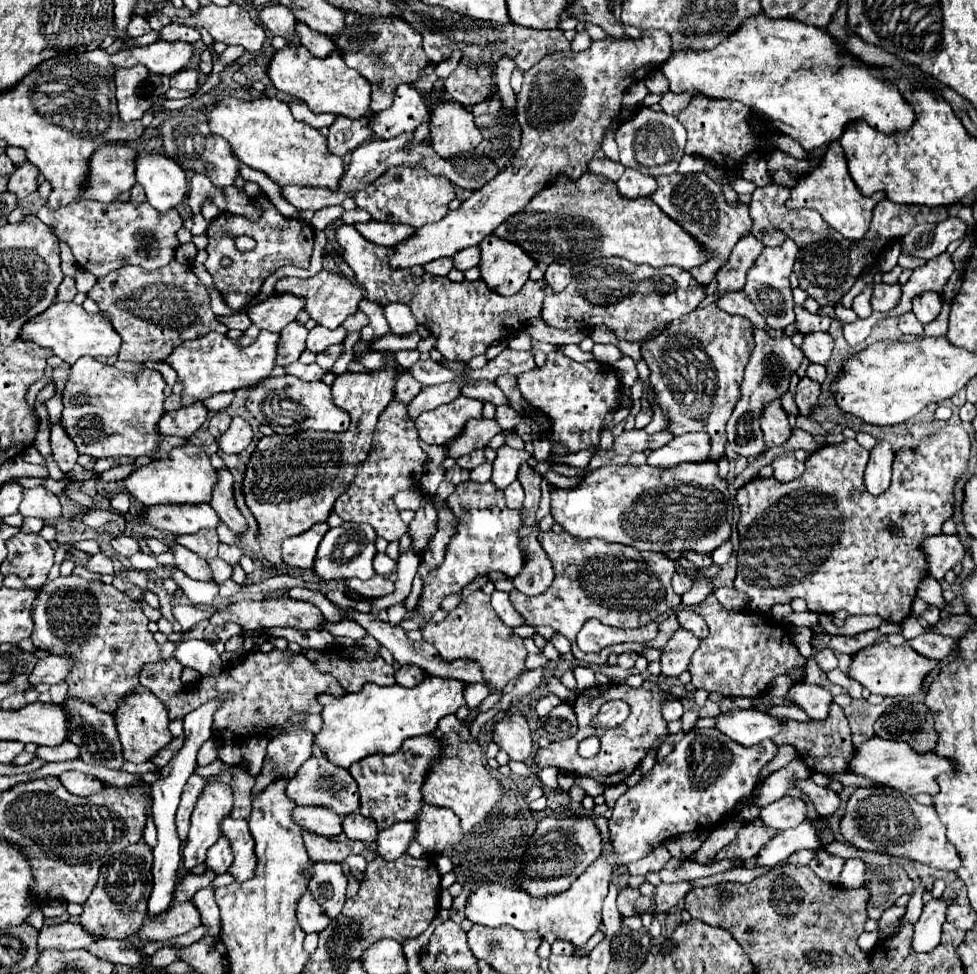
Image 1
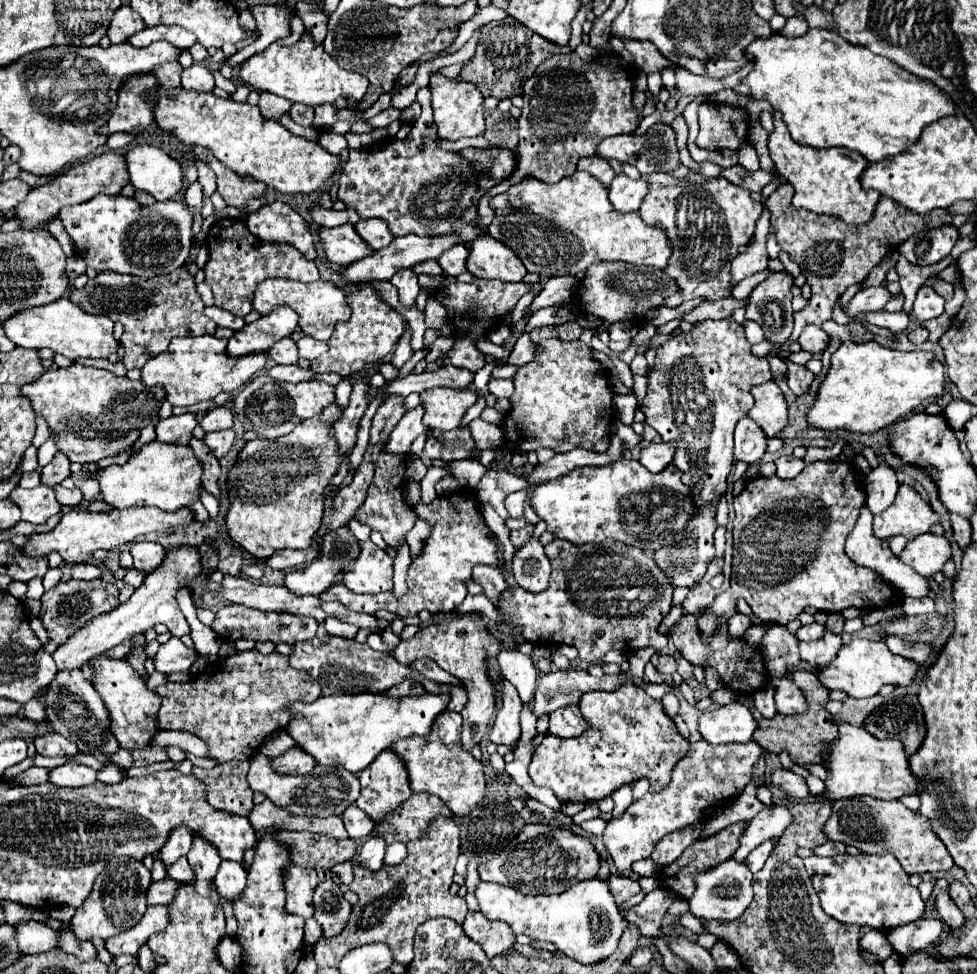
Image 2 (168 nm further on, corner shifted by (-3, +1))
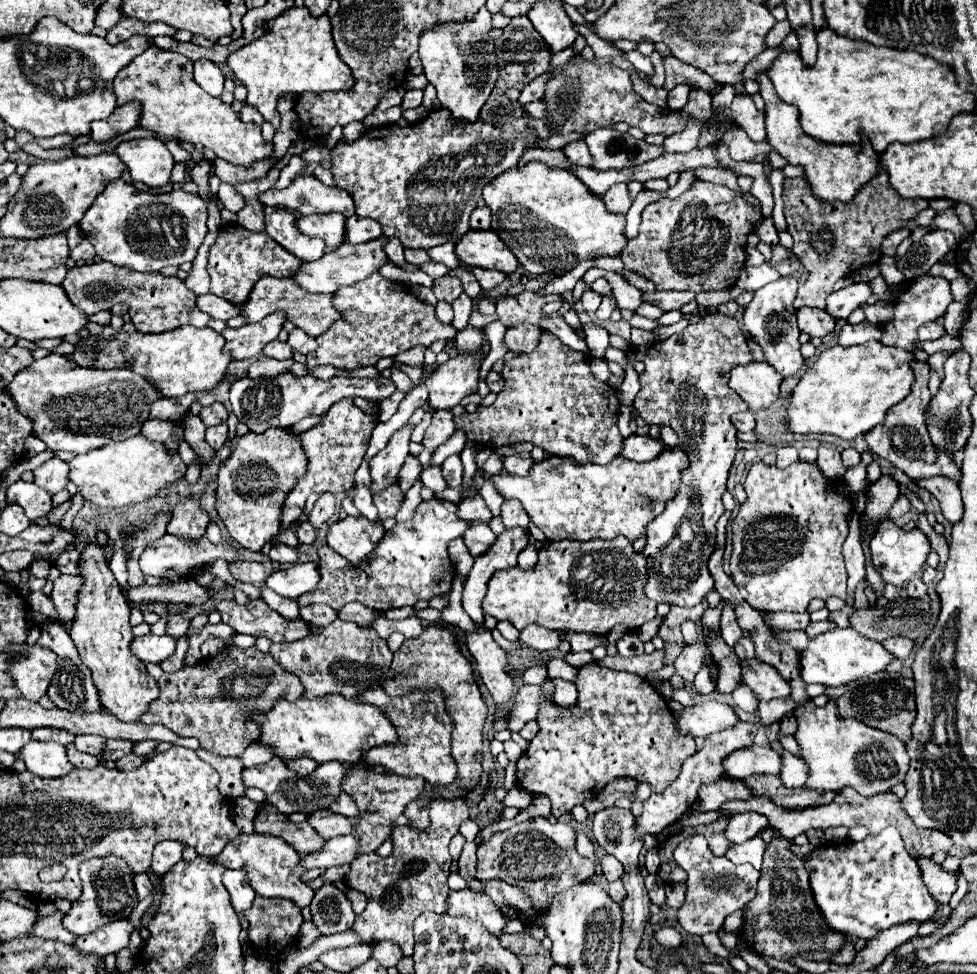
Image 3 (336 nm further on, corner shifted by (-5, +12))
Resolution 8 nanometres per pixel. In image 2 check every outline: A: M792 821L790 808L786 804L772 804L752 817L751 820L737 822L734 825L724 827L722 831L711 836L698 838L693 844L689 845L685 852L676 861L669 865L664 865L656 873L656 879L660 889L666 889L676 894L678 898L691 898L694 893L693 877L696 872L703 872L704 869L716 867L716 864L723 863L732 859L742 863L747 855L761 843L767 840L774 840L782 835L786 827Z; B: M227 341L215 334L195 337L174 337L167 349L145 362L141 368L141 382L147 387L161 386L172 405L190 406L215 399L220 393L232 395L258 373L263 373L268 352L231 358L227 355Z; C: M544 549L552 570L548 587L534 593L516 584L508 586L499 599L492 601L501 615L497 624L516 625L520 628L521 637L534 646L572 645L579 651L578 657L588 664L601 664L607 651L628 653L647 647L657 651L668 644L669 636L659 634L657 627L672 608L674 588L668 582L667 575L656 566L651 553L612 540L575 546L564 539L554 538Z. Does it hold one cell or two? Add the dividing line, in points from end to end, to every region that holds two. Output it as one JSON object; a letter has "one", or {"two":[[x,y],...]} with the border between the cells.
{"A":{"two":[[745,823],[742,832],[738,836],[738,846],[732,855],[733,857]]},"B":"one","C":"one"}

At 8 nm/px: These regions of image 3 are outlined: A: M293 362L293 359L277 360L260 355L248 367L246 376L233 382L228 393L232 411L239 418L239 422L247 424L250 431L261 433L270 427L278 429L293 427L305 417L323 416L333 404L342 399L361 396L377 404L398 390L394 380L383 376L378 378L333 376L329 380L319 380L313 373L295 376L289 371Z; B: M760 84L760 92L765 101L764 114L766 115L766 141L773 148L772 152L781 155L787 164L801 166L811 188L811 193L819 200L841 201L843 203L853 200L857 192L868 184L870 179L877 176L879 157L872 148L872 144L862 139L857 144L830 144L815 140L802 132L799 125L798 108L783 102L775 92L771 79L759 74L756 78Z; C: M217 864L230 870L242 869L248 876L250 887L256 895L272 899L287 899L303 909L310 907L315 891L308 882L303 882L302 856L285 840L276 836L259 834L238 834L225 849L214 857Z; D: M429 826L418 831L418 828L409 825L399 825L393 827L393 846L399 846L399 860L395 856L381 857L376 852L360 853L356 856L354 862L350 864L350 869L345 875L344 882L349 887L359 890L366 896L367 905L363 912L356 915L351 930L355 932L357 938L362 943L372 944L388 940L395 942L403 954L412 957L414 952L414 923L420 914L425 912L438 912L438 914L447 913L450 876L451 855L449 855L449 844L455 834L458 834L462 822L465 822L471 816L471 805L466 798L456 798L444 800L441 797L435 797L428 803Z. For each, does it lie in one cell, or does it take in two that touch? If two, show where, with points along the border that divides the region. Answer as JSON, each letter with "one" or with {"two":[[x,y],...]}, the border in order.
{"A":{"two":[[289,372],[285,371],[271,376],[262,375],[256,378],[245,376]]},"B":"one","C":"one","D":"one"}

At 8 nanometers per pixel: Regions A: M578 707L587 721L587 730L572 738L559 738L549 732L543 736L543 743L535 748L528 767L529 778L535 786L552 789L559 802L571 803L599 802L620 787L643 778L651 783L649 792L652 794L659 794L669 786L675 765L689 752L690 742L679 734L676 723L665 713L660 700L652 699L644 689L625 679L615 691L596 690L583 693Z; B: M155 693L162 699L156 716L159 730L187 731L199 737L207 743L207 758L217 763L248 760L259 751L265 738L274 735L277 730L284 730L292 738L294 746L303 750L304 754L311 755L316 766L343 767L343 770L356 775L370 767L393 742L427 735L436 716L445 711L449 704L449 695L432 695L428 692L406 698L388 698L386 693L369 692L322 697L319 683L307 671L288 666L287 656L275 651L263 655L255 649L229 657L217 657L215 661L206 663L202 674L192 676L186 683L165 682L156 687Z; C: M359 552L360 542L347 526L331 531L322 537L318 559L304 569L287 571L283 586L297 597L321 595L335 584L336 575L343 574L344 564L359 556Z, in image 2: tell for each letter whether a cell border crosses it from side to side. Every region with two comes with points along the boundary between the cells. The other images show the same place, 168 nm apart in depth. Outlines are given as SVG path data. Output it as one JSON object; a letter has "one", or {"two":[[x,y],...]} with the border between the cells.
{"A":"one","B":{"two":[[319,695],[311,702],[289,702],[283,708],[288,714],[284,729]]},"C":"one"}

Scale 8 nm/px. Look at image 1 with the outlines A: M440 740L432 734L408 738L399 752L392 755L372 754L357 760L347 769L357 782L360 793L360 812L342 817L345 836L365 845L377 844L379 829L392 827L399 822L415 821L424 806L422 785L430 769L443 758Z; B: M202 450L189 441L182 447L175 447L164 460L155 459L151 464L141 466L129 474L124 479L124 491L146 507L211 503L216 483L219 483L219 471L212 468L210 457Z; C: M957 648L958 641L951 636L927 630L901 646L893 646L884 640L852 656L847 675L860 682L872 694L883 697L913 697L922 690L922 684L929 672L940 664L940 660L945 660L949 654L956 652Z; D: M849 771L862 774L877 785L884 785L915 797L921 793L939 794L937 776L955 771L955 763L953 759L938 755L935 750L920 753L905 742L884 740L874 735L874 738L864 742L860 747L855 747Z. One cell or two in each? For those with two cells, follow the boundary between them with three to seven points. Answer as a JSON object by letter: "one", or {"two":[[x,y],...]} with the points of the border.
{"A":{"two":[[358,813],[370,817],[378,829]]},"B":"one","C":{"two":[[907,643],[923,655],[939,661]]},"D":"one"}

